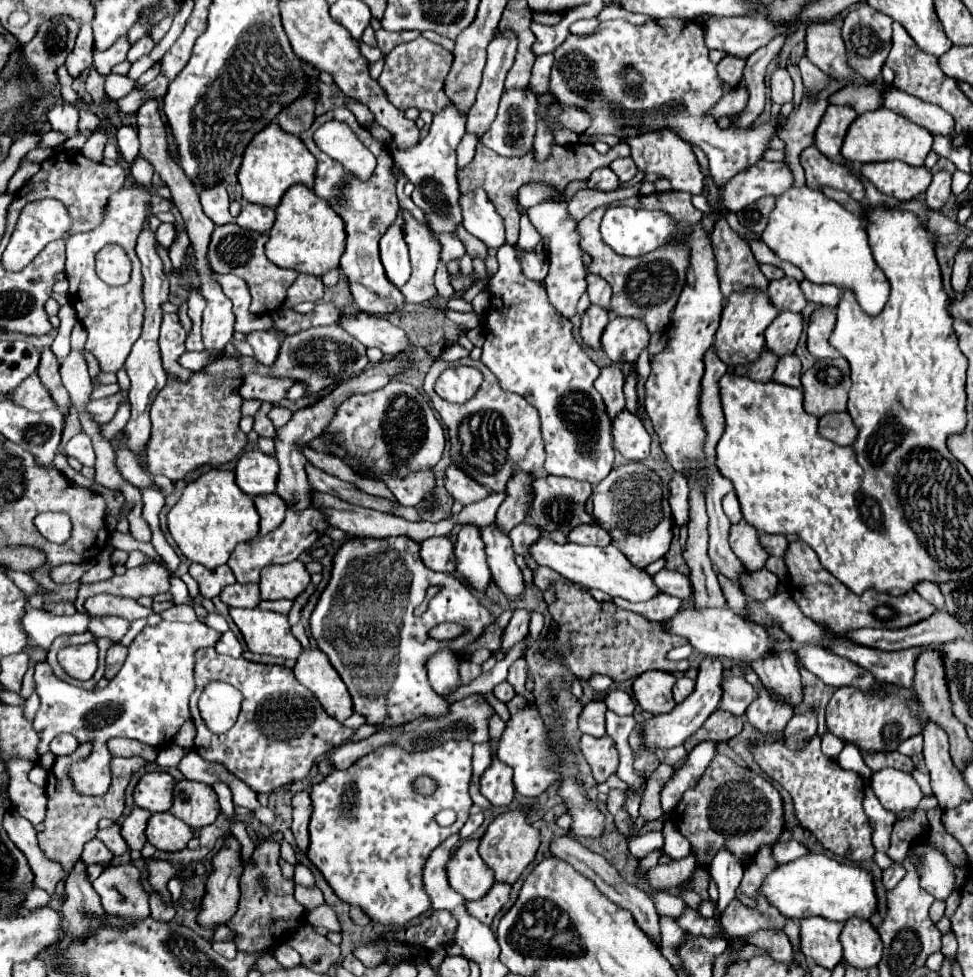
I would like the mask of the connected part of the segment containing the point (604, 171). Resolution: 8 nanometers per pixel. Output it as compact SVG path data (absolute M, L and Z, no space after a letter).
M602 167L602 169L592 171L592 175L590 175L590 179L588 179L588 187L608 193L608 191L620 189L620 183L618 183L618 177L616 177L608 167Z

